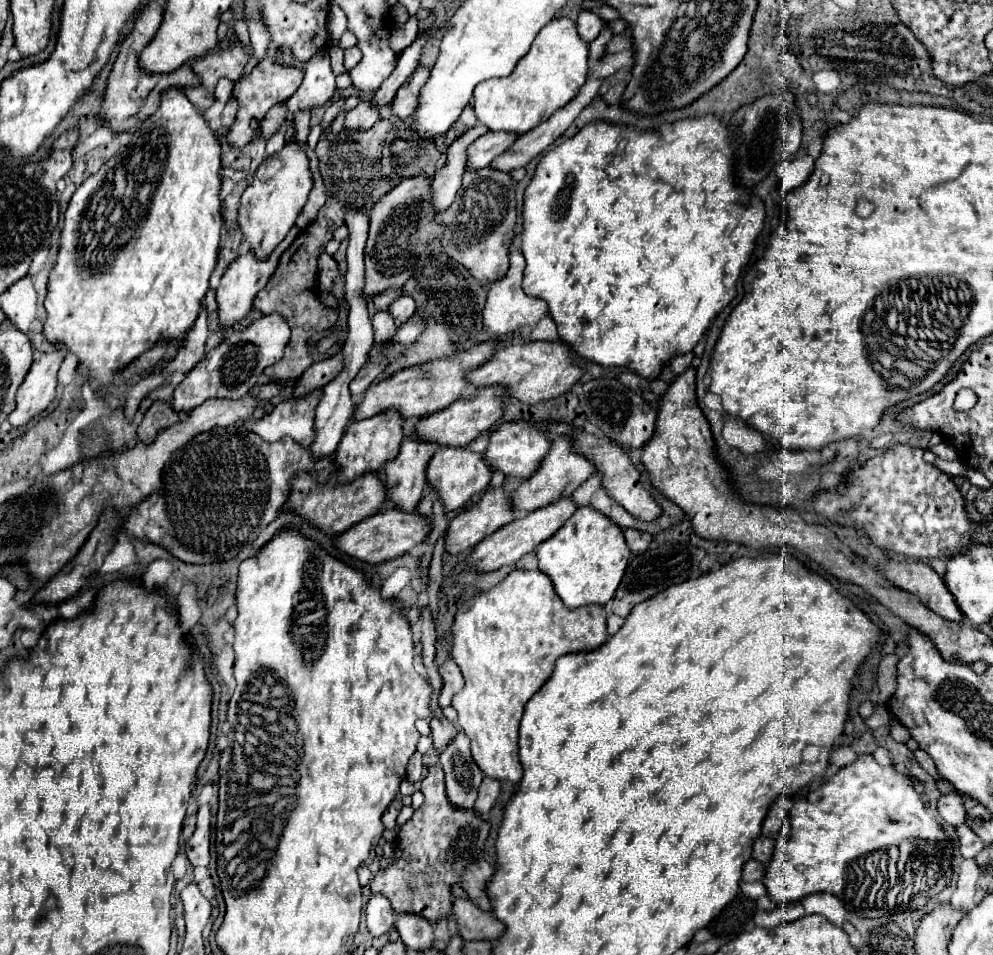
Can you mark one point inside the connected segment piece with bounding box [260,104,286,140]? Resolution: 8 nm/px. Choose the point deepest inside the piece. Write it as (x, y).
(275, 119)

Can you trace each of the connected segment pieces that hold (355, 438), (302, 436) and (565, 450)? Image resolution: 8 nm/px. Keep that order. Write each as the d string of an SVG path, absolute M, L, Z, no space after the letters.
M384 412L378 414L374 418L366 418L360 422L350 422L348 432L344 432L338 450L336 450L336 466L340 468L340 482L352 482L358 476L364 476L368 472L378 472L382 468L382 464L386 464L388 460L394 460L394 456L398 454L398 448L404 440L404 432L402 432L402 418L398 412Z
M322 390L310 392L306 398L300 400L284 400L278 402L272 410L272 424L274 424L274 440L290 436L298 444L310 446L314 440L314 410L320 402Z
M556 434L552 438L552 446L550 446L548 454L544 456L540 468L510 494L512 506L518 512L534 512L552 502L558 502L560 498L570 496L590 476L592 476L592 464L588 464L588 460L584 460L584 456L576 456L576 452L572 452L572 448L568 448L568 436Z

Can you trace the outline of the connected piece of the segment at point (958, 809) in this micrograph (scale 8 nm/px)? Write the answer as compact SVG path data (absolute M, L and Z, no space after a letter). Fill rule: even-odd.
M956 792L942 794L936 808L938 808L940 816L942 816L948 824L956 826L956 824L962 824L962 822L964 822L964 806L962 806L962 800L958 798Z

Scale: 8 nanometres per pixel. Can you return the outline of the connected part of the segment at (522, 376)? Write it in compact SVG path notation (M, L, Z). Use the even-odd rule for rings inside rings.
M510 342L494 352L490 360L482 366L470 370L466 380L474 386L502 386L510 398L520 400L522 404L536 404L540 400L556 398L568 392L580 378L584 370L572 362L572 348L562 342Z

